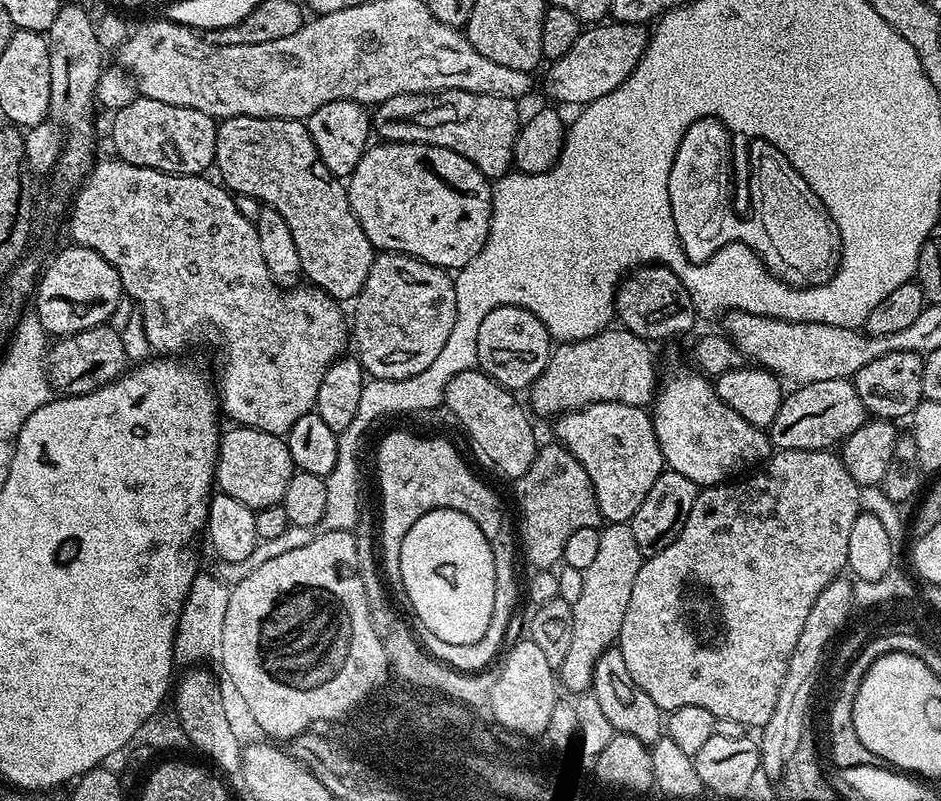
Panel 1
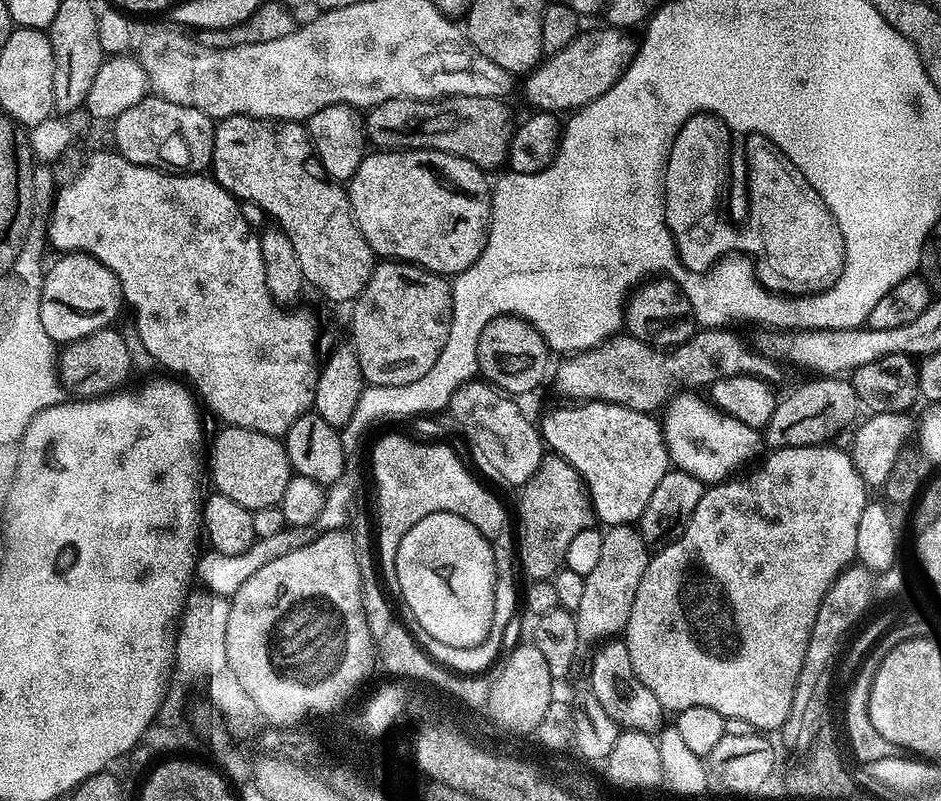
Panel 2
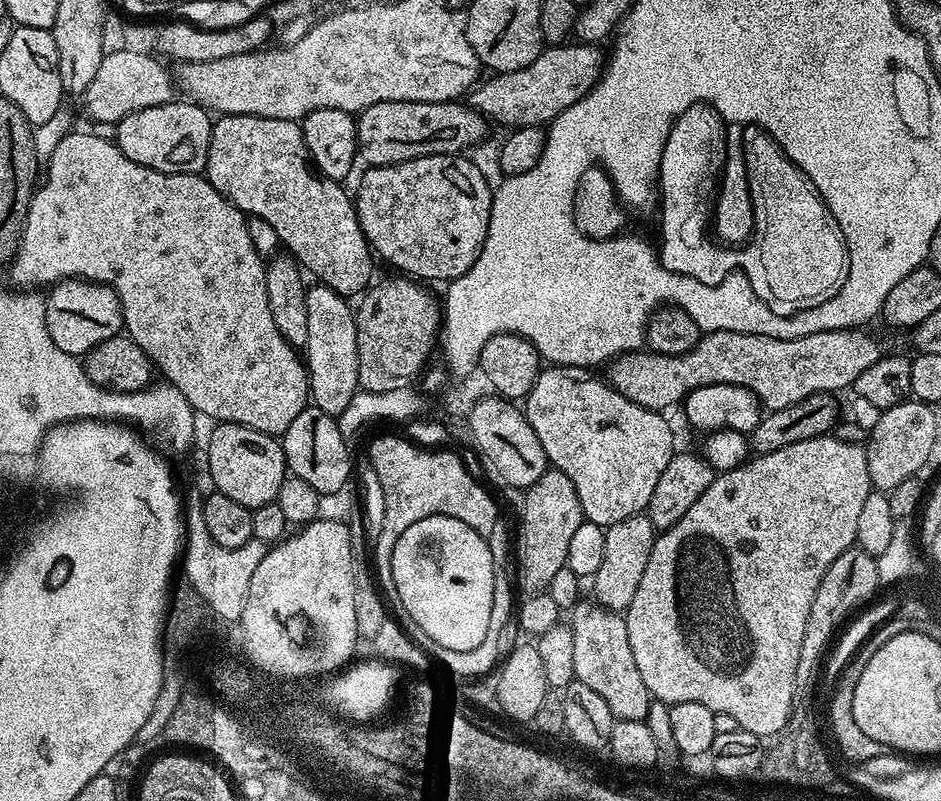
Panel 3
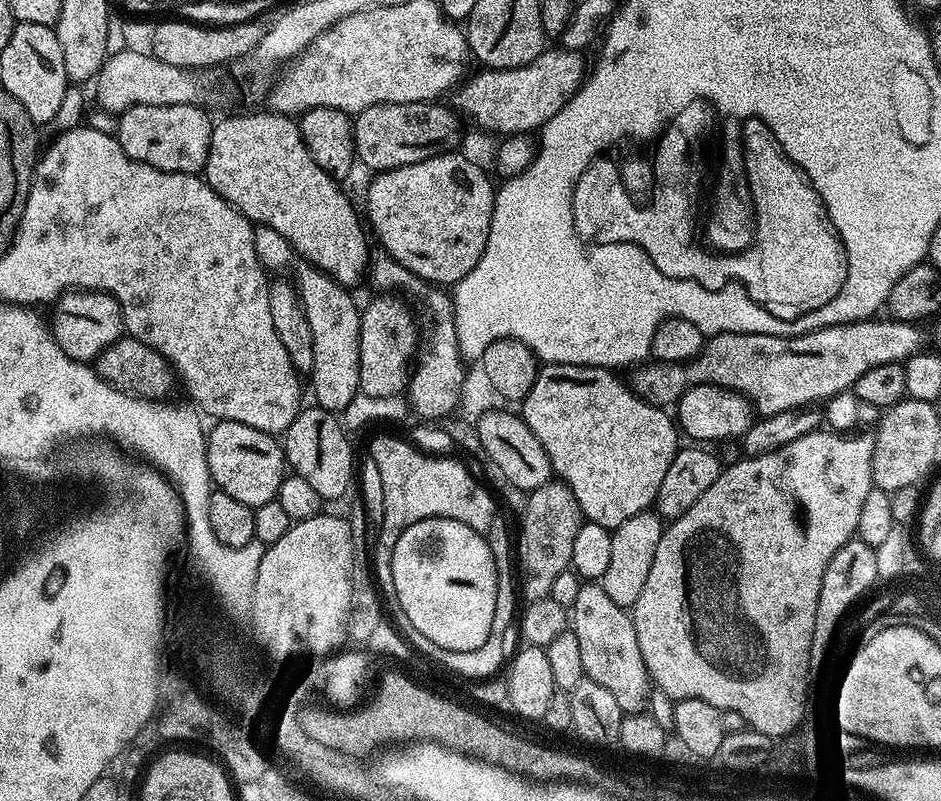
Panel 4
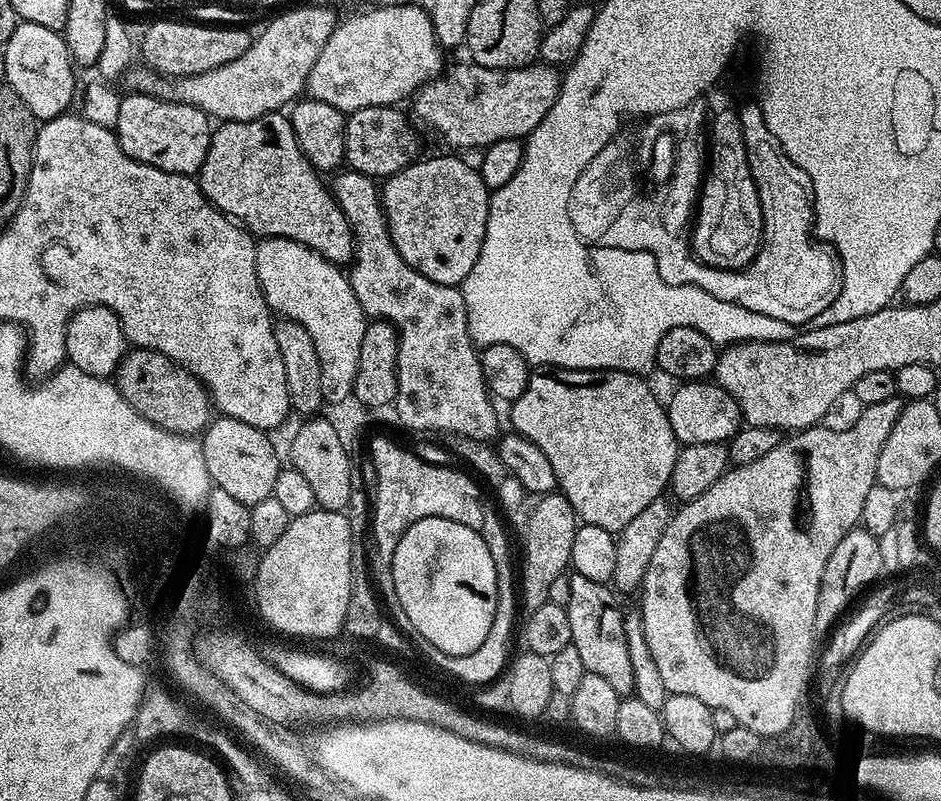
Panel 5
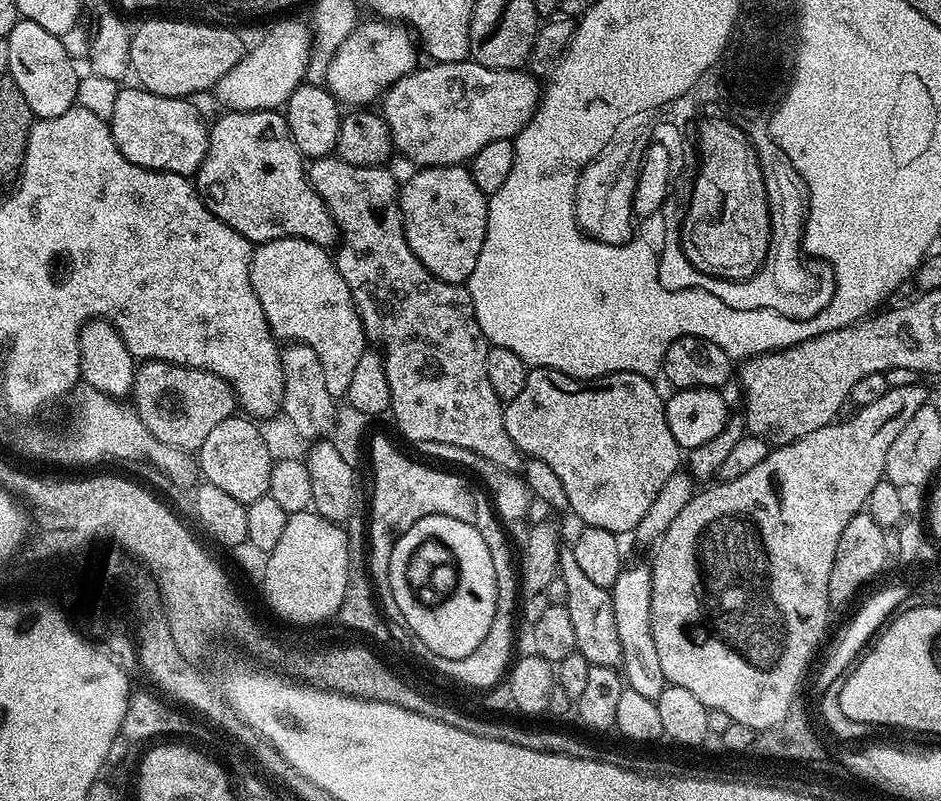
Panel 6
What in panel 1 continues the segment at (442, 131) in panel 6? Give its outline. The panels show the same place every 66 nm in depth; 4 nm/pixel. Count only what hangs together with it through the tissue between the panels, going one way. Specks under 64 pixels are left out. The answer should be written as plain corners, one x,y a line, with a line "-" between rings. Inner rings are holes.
604,22
599,26
585,27
574,46
570,46
570,50
562,54
562,58
551,61
548,88
552,91
553,98
564,104
583,106
610,94
615,88
622,86
622,82
626,82
626,78
638,66
644,51
648,49
649,39
649,29
643,23

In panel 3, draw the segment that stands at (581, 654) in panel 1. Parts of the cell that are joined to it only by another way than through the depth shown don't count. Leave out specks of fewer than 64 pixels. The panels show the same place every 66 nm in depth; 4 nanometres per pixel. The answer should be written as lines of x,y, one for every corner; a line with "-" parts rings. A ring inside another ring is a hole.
641,514
639,516
631,516
630,518
622,518
622,522
614,522
613,524
607,525
606,528
606,554
602,556
602,566
598,566
598,570
596,571
596,575
591,577
590,584
592,584
592,588
596,591
595,599
599,601
599,603
603,604
604,607
610,608
613,610
624,610
627,609
628,604
630,602
634,602
634,593
638,591
638,582
642,582
642,574
646,571
646,562
650,562
650,550
654,546
654,542
656,541
656,537
658,535
658,530
655,528
650,522
650,518
647,514

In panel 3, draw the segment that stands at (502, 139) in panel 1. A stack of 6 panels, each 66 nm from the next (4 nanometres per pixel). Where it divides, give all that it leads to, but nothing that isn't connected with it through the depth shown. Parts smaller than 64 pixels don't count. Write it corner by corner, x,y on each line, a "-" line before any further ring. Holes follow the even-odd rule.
387,100
386,102
374,102
374,106
364,109
363,112
356,116
356,151
361,161
365,160
365,165
377,168
383,164
397,164
403,160
413,160
414,158
422,158
423,156
433,156
435,152
445,154
456,154
461,150
468,150
471,144
476,144
484,135
487,134
490,124
485,117
481,116
475,108
464,102
449,102
446,104
427,104
426,102
418,102
417,100

